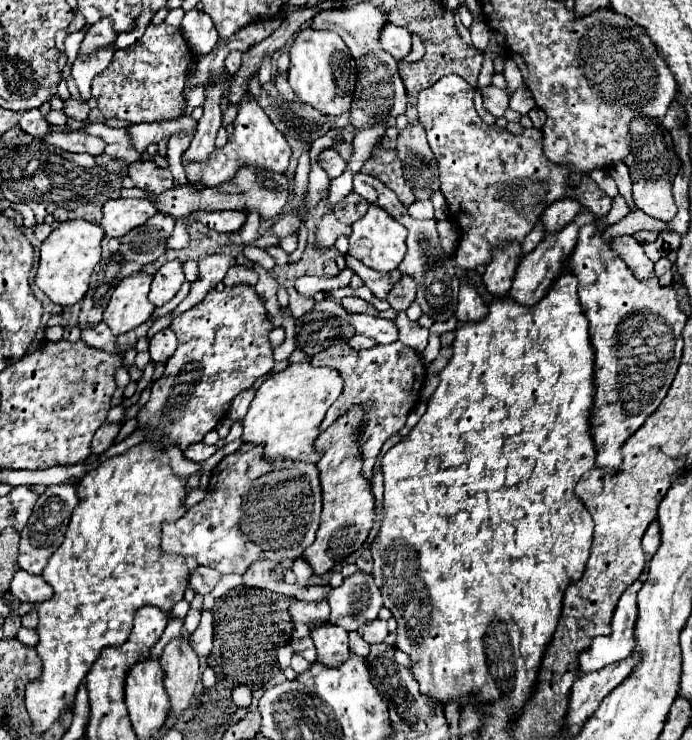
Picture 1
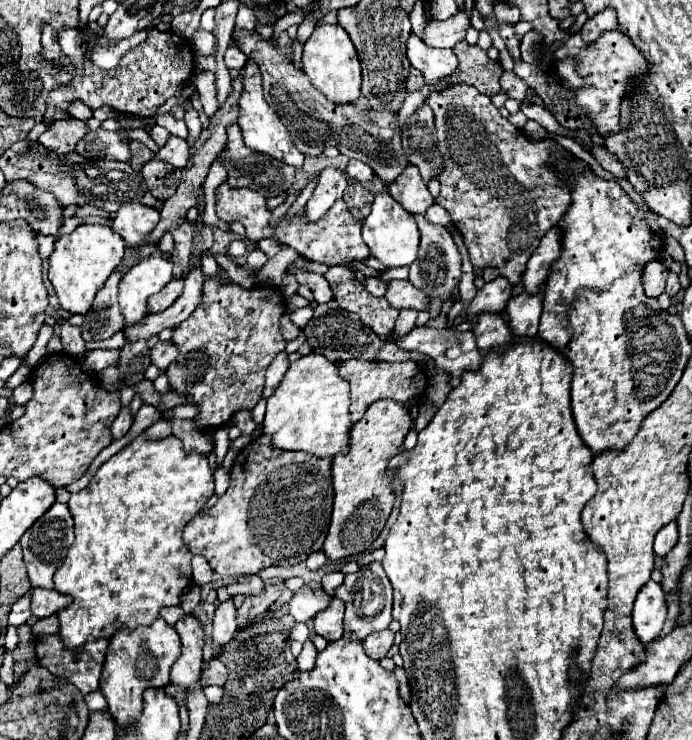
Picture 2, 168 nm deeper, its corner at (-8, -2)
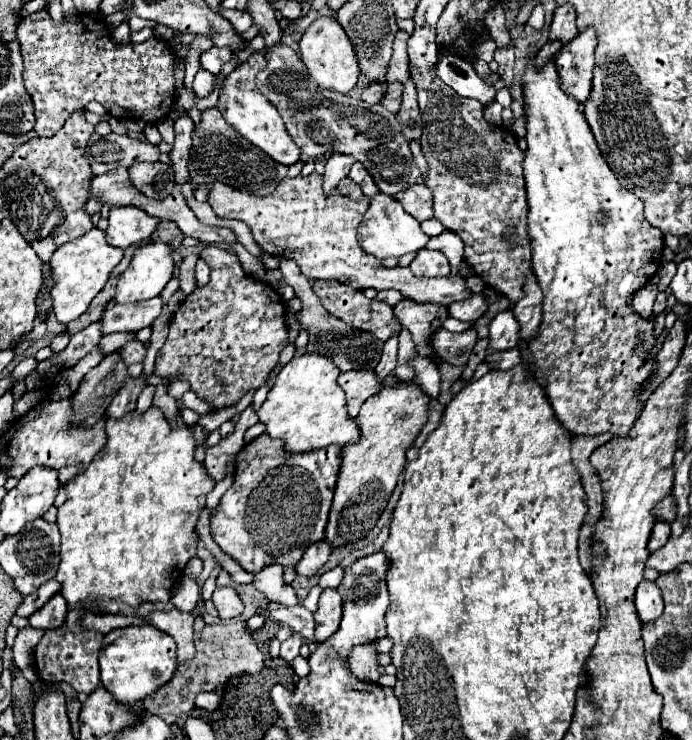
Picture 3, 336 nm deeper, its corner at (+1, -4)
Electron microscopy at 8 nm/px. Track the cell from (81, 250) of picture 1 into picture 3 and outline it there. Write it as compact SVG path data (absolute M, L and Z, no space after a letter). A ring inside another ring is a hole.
M93 228L85 236L65 242L61 248L57 248L57 252L51 258L51 270L55 278L55 284L51 288L51 300L53 300L53 312L61 324L77 320L87 310L87 306L105 286L109 274L121 262L121 258L123 250L109 246L105 240L105 232L99 228Z

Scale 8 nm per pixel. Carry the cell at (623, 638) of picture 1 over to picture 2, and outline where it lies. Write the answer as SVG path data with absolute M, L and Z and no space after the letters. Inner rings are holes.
M648 580L634 602L634 630L644 644L650 644L658 638L662 624L666 620L666 594L662 586L654 580Z

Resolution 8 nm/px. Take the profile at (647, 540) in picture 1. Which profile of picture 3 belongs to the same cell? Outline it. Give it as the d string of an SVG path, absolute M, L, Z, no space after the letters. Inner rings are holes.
M657 522L651 530L651 538L649 538L649 552L659 550L671 536L671 526L667 522Z

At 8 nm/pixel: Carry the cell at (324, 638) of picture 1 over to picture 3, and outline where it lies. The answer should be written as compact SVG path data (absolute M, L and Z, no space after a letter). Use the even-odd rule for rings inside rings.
M333 588L323 590L319 598L319 608L315 612L315 622L317 622L315 640L317 642L323 642L337 632L341 622L341 606L343 606L343 598L339 596L337 590Z

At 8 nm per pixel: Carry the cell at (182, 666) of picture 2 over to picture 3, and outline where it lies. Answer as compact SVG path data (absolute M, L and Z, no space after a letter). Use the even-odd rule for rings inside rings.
M149 604L139 608L139 616L147 618L155 628L163 630L177 642L177 662L189 662L195 656L193 644L193 622L195 616L191 612L179 612L177 608L157 608L151 610Z

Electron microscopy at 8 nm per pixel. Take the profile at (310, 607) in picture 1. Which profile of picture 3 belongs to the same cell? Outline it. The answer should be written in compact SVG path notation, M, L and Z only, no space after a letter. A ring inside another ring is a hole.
M269 566L265 570L261 570L259 574L255 574L255 588L259 592L265 594L267 600L273 600L273 602L279 602L283 606L299 606L299 596L297 592L293 590L293 586L285 584L283 582L283 574L281 574L281 568L283 566Z

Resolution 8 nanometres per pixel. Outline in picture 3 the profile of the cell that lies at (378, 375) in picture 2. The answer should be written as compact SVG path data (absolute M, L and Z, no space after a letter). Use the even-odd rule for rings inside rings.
M353 370L353 372L341 372L339 374L339 386L347 394L347 414L349 418L355 418L361 404L377 394L383 384L377 380L377 374L373 370Z

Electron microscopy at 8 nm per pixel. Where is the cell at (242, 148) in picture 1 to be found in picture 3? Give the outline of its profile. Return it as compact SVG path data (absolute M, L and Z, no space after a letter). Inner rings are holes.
M253 52L241 66L237 66L225 80L223 84L223 90L219 94L219 104L217 104L217 110L225 116L225 120L237 130L241 132L241 136L245 140L249 140L253 146L261 148L263 152L267 152L273 160L285 164L285 166L291 166L299 160L301 156L301 150L299 146L295 146L295 142L291 140L291 136L287 134L285 126L283 126L283 120L277 112L277 108L273 104L267 102L267 98L257 92L257 86L255 86L255 74L265 66L265 58L263 58L263 52Z

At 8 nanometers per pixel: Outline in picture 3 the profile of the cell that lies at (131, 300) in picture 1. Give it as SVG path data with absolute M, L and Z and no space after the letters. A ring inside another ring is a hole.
M151 242L135 250L129 268L117 282L117 304L133 304L159 296L165 284L171 280L173 260L171 246L163 242Z

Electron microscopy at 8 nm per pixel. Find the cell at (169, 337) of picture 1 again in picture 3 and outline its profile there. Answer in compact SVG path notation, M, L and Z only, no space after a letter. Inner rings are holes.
M133 340L129 344L125 344L121 348L121 356L127 364L135 364L135 362L143 362L145 360L145 354L147 354L147 346L139 340Z

